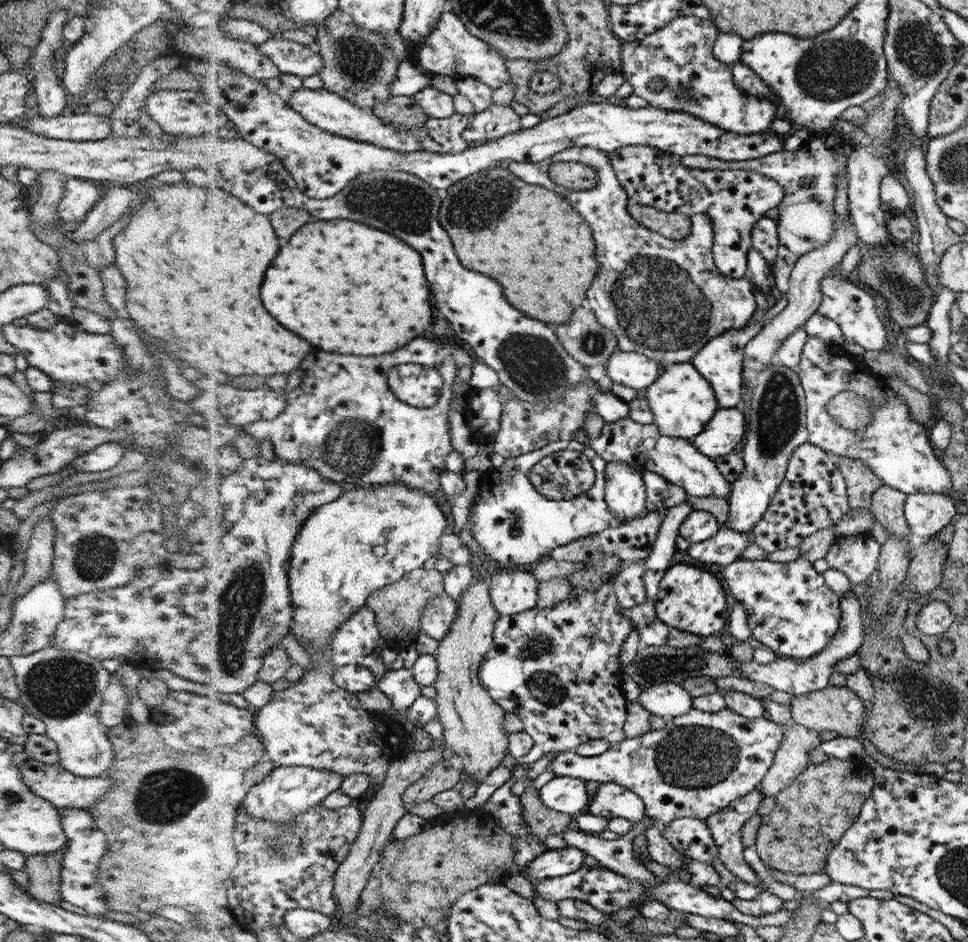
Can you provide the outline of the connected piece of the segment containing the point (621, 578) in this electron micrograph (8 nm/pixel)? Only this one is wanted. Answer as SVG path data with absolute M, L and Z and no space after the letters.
M645 559L630 563L622 562L615 577L609 579L618 595L620 608L632 608L646 599L644 562Z

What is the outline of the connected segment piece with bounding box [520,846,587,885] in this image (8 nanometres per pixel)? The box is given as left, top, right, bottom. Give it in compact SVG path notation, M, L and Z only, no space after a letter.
M567 846L562 850L548 850L538 856L538 859L530 862L520 874L536 885L547 878L576 872L585 864L586 856L587 853L584 850L574 846Z

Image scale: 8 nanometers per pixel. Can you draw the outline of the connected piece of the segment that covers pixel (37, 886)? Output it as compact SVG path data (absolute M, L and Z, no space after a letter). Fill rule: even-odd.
M64 851L48 855L28 857L24 870L28 873L29 896L40 902L59 905L63 898L60 892L61 870Z

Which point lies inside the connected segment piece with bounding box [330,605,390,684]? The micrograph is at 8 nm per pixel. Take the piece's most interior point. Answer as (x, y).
(360, 642)

